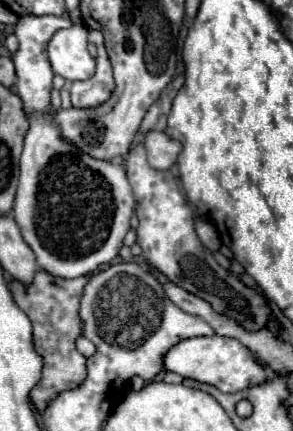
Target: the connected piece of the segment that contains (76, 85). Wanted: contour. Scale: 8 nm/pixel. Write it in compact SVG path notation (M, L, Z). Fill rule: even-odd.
M90 29L88 39L98 45L98 59L96 59L96 75L88 81L74 81L70 85L70 97L72 105L76 109L92 109L102 103L106 103L112 95L114 77L112 77L112 65L104 49L104 37L100 31Z

